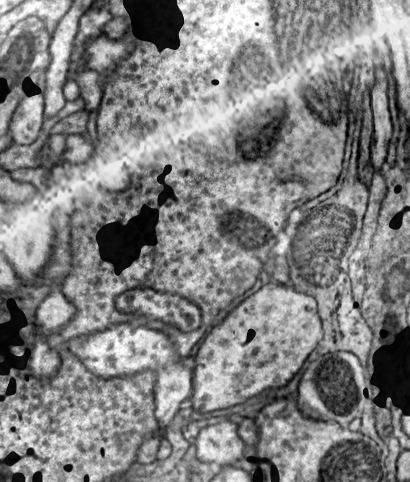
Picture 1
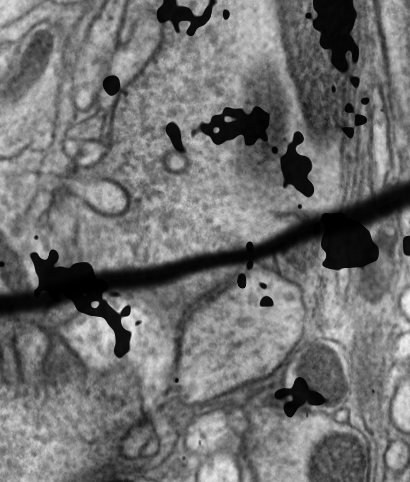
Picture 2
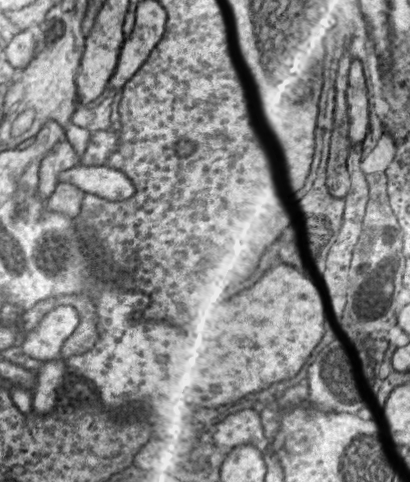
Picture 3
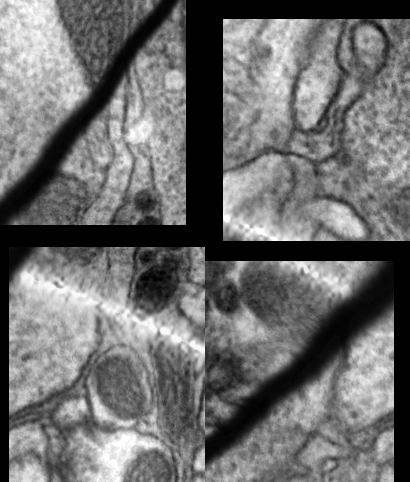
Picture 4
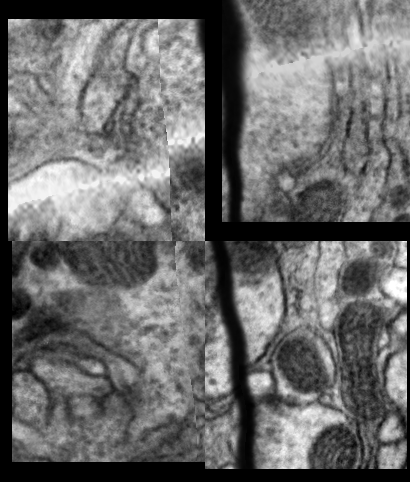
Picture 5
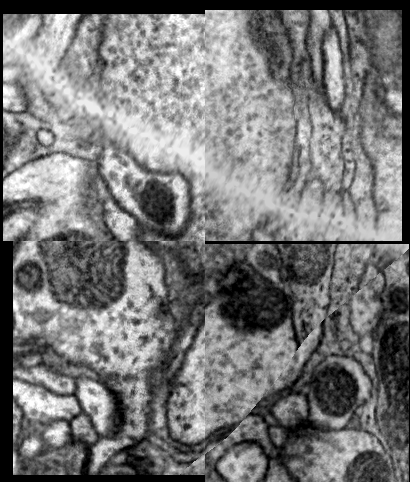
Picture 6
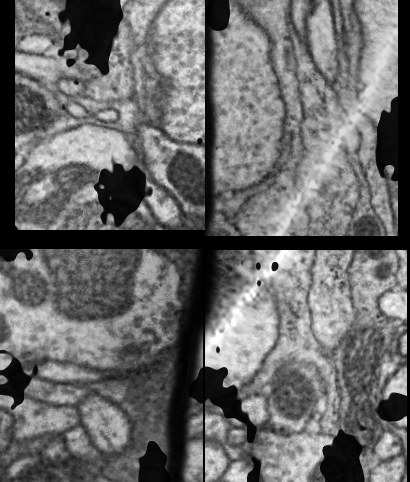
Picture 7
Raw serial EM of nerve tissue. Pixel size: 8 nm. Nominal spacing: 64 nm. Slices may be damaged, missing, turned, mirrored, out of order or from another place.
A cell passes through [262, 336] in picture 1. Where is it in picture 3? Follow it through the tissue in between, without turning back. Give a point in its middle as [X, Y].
[266, 336]

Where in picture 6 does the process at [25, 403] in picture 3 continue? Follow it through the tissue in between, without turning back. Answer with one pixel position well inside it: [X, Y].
[32, 446]

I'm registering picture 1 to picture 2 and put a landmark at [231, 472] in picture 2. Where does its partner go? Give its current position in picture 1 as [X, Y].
[243, 481]

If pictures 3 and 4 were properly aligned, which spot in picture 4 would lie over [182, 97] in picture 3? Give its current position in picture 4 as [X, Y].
[405, 129]

